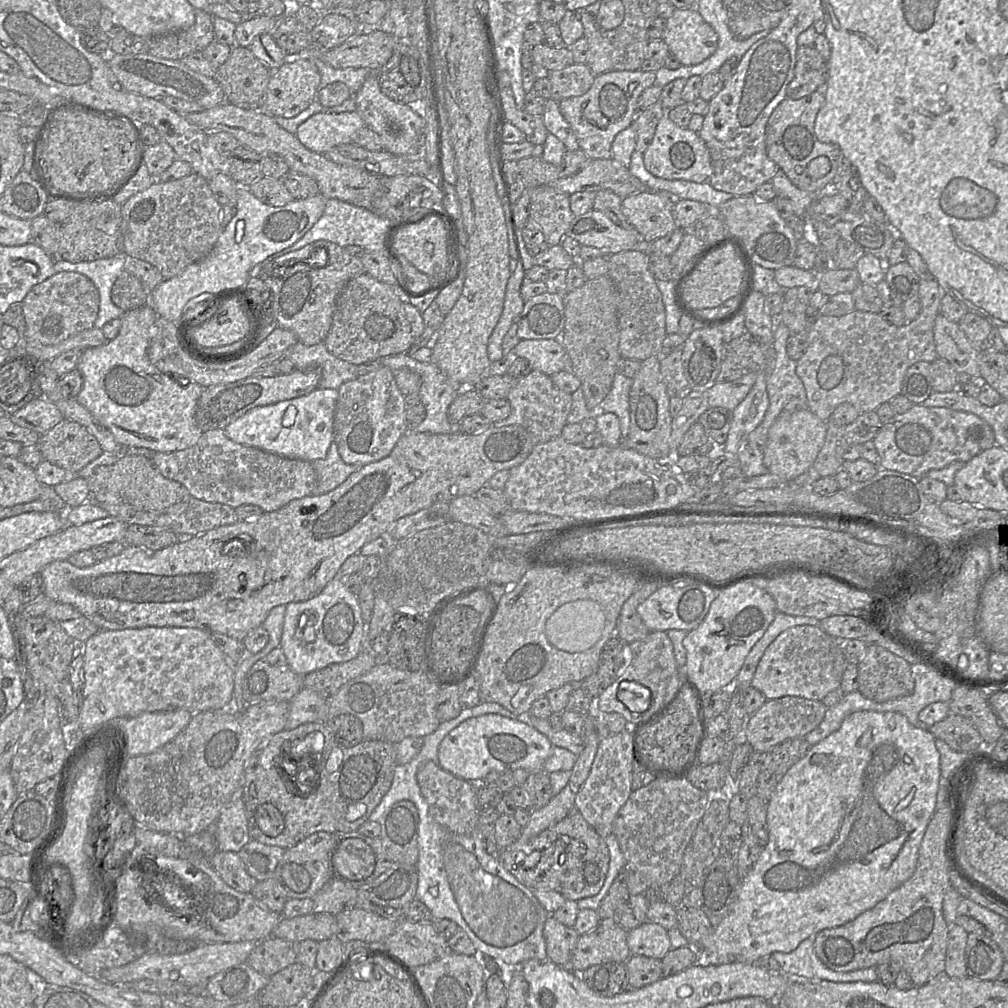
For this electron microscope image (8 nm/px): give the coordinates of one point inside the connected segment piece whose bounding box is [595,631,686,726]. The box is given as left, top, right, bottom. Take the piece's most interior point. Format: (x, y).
(652, 680)

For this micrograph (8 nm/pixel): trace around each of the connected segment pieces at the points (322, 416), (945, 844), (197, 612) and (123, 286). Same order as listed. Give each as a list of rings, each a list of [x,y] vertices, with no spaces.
[[[317,388],[304,396],[252,408],[230,423],[224,429],[224,433],[237,444],[285,458],[313,462],[325,457],[334,440],[334,414],[337,399],[337,389]]]
[[[952,797],[942,808],[936,801],[924,836],[920,843],[916,869],[913,875],[873,908],[863,912],[854,920],[835,927],[824,929],[814,936],[814,950],[818,958],[828,968],[837,972],[876,967],[881,963],[897,963],[908,973],[915,986],[922,986],[945,970],[945,958],[950,925],[943,915],[943,900],[947,889],[955,877],[950,851],[950,840],[956,816],[956,799]]]
[[[493,423],[486,430],[474,434],[455,431],[449,434],[406,431],[397,441],[390,454],[379,461],[364,465],[352,473],[341,485],[321,495],[310,495],[291,501],[286,506],[273,511],[264,512],[250,520],[238,521],[231,525],[219,526],[198,536],[188,537],[182,541],[160,550],[147,550],[138,546],[126,546],[117,556],[98,561],[86,568],[78,568],[68,560],[54,561],[45,566],[39,573],[42,579],[43,595],[53,602],[69,604],[96,624],[100,630],[123,630],[145,627],[187,627],[217,632],[230,636],[238,641],[256,627],[262,626],[270,611],[279,605],[291,602],[303,602],[317,596],[326,585],[337,576],[343,562],[351,555],[359,553],[368,542],[387,535],[392,526],[402,517],[414,514],[438,501],[452,501],[464,495],[474,495],[478,489],[486,485],[488,480],[498,471],[510,470],[521,464],[531,453],[534,445],[530,435],[520,426],[510,425],[495,427]]]
[[[123,270],[113,284],[112,302],[124,312],[149,303],[149,294],[142,282]]]

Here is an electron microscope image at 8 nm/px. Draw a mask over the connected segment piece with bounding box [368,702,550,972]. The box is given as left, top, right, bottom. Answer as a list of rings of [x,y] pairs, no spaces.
[[[480,702],[474,707],[463,708],[457,717],[440,722],[432,733],[422,738],[423,745],[421,750],[410,762],[396,765],[390,789],[372,811],[368,821],[378,822],[381,816],[399,801],[410,801],[415,805],[418,812],[418,861],[416,863],[418,884],[415,899],[423,902],[428,907],[434,920],[447,918],[463,929],[470,937],[481,959],[498,962],[507,969],[507,972],[510,972],[517,970],[520,965],[528,960],[547,959],[543,930],[545,921],[550,914],[535,897],[532,889],[520,883],[507,871],[497,855],[489,854],[486,851],[479,835],[479,828],[478,831],[474,831],[471,834],[460,835],[435,822],[428,812],[428,805],[420,792],[416,780],[417,770],[421,765],[427,761],[437,763],[439,744],[452,729],[469,718],[484,714],[498,714],[530,725],[530,713],[516,715],[497,703]]]

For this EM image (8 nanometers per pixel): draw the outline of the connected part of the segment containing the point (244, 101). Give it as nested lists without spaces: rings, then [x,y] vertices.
[[[233,46],[229,58],[218,67],[214,79],[225,94],[225,100],[240,107],[260,109],[260,104],[271,77],[272,70],[258,58],[248,47]]]

